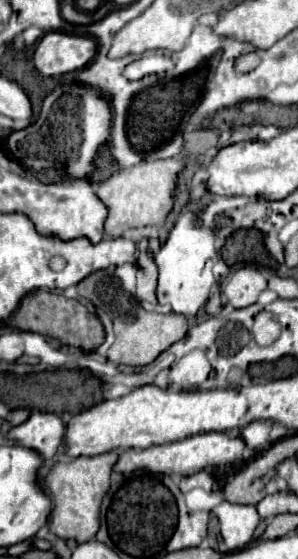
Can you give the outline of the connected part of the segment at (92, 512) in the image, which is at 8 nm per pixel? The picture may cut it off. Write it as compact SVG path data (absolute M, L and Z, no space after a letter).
M108 451L94 457L76 457L70 463L56 463L48 477L44 479L44 489L52 497L52 523L50 531L60 539L74 539L76 543L86 543L94 539L100 529L100 503L110 489L112 467L116 465L118 451Z

